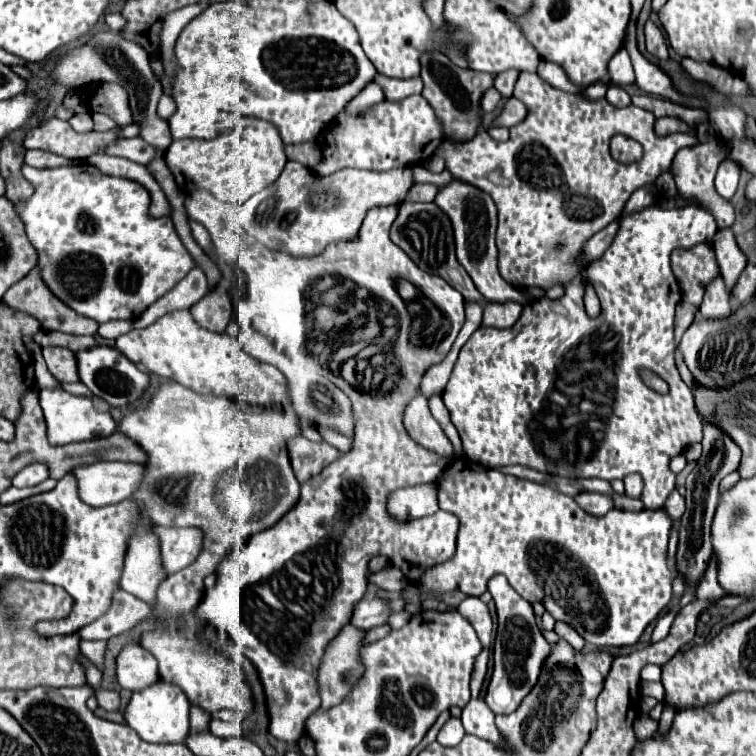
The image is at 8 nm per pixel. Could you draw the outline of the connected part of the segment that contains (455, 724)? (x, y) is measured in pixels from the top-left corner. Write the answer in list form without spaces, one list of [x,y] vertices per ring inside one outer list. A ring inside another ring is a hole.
[[[451,716],[451,718],[443,724],[443,728],[441,728],[439,736],[437,736],[437,742],[443,744],[443,746],[457,746],[457,744],[463,740],[463,736],[465,736],[465,730],[463,730],[461,718],[453,718],[453,716]]]

